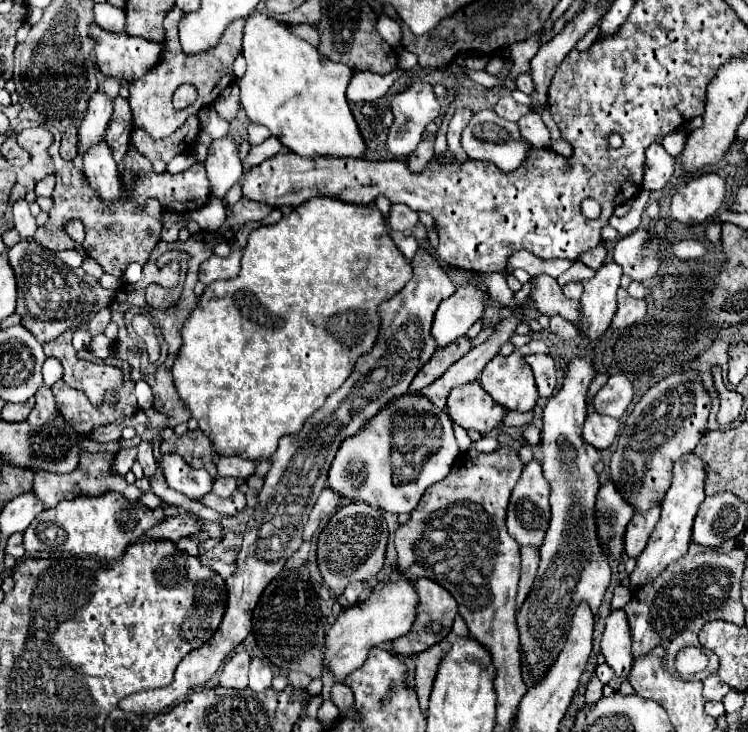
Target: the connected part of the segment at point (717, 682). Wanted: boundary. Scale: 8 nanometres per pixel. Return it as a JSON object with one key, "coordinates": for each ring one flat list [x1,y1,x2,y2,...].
{"coordinates":[[711,675,703,681,705,689,703,689,703,697,707,701,723,701,723,697,731,691,731,687,727,683,723,683,717,675]]}

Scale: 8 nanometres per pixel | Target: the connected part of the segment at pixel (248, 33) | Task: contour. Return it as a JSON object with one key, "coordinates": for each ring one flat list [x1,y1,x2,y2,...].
{"coordinates":[[257,11,245,21,243,57,247,61,247,71,241,79,237,79,237,85,241,89,241,105,253,123,265,125,283,143,283,147,301,157,363,157,365,143,345,97,345,89,353,77,353,71,347,65,325,59,317,47,293,35,289,23,271,19]]}

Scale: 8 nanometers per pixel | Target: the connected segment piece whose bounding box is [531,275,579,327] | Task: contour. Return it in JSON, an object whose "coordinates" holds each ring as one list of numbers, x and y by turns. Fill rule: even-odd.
{"coordinates":[[549,275,535,277,531,295,533,295,537,309,543,315,549,315,549,317,559,315,567,321,573,321,579,327,579,301,567,299,553,277]]}

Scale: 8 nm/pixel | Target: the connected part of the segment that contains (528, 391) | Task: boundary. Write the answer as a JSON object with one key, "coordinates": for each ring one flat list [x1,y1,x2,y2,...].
{"coordinates":[[533,339,529,345,525,347,519,347,515,349,515,353,511,353,509,357,501,357,497,355,495,359,491,359,487,363,487,367,483,369,481,373,481,387,493,397,493,401,497,401,499,405,503,405,505,409,515,409,515,411,531,411,539,399,539,393,537,393,537,387,535,387,535,379,533,379,533,373,531,373,531,367,523,361,525,355,529,353,544,353,549,354,549,347,539,341,539,339]]}

